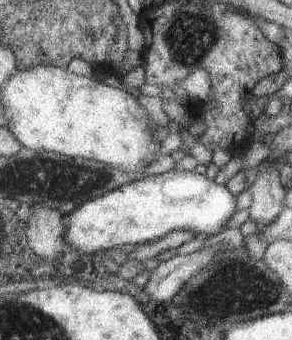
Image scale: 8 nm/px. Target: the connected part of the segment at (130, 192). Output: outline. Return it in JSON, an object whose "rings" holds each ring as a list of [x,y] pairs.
{"rings":[[[172,169],[144,176],[77,207],[65,218],[65,241],[79,255],[90,255],[125,243],[138,246],[174,230],[188,229],[206,237],[218,232],[235,212],[235,198],[225,185],[214,183],[211,173]]]}

